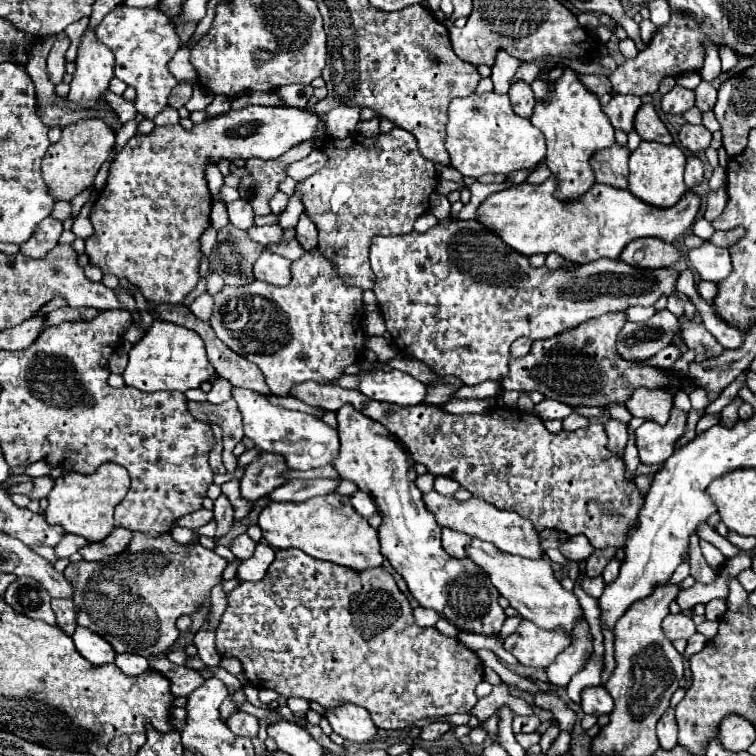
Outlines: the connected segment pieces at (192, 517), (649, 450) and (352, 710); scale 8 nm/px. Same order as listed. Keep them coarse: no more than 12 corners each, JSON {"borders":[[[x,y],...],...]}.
{"borders":[[[202,508],[177,519],[174,526],[195,530],[207,524],[213,511]],[[673,407],[661,427],[653,421],[635,431],[643,465],[663,463],[683,435],[687,415]],[[359,705],[327,711],[335,733],[353,743],[379,737],[369,711]]]}

